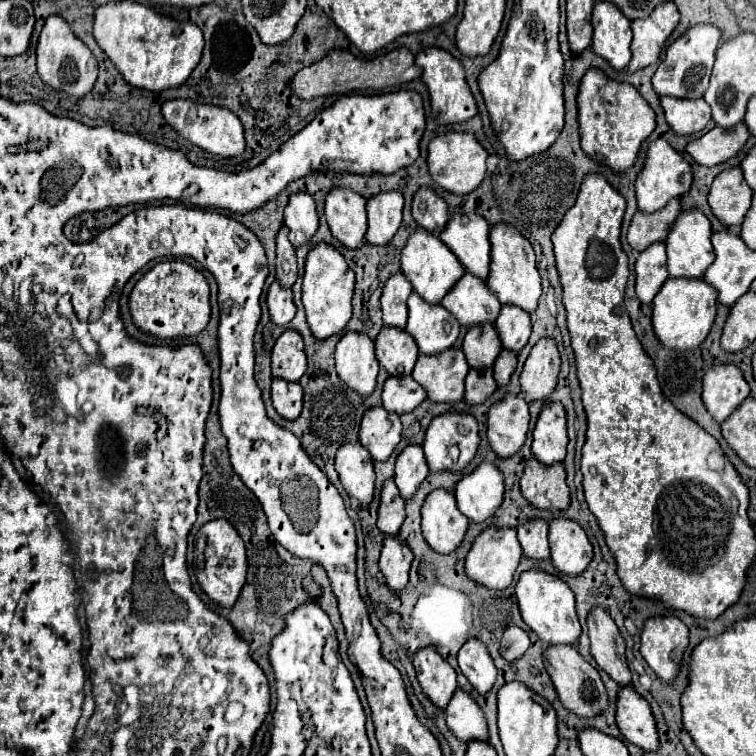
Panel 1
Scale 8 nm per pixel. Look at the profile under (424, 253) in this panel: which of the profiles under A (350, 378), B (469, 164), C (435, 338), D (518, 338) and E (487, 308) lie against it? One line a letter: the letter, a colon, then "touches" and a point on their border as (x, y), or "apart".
A: apart
B: apart
C: touches (424, 299)
D: apart
E: touches (452, 287)

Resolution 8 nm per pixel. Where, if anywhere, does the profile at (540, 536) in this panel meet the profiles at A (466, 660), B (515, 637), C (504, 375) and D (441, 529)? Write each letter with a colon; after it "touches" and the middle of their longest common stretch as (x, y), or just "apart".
A: apart
B: apart
C: apart
D: apart

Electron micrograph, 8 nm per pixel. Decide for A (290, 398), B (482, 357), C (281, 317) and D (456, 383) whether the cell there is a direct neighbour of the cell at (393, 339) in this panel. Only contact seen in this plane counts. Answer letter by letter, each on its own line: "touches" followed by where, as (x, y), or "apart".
A: apart
B: apart
C: apart
D: touches (415, 364)

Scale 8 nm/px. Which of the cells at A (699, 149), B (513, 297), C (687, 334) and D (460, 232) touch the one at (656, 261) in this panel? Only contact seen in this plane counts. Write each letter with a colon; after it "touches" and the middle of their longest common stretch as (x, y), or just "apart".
A: apart
B: apart
C: touches (658, 291)
D: apart

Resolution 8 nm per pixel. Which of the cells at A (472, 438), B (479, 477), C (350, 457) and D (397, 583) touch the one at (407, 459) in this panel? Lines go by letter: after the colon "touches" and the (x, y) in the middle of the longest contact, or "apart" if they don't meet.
A: touches (424, 458)
B: apart
C: apart
D: apart

